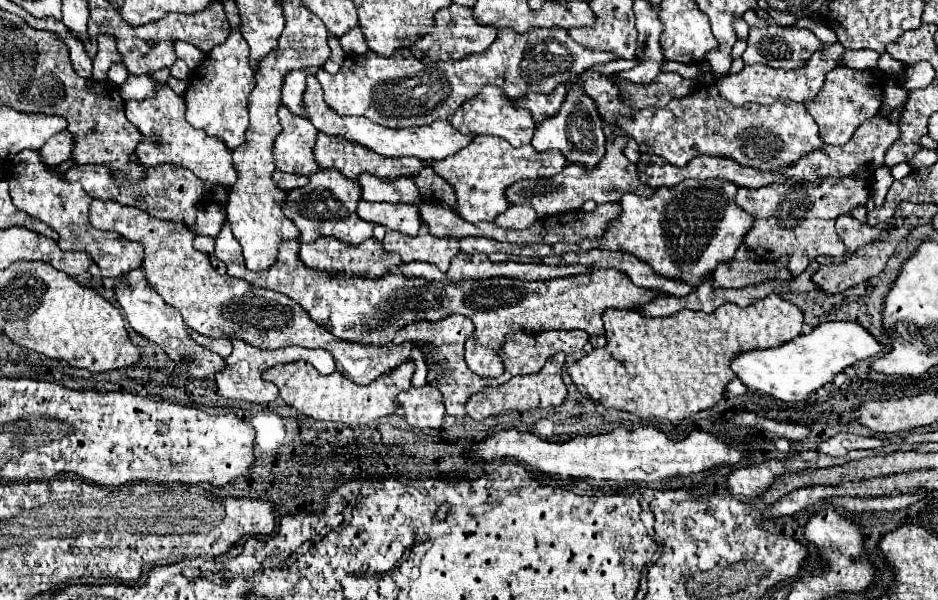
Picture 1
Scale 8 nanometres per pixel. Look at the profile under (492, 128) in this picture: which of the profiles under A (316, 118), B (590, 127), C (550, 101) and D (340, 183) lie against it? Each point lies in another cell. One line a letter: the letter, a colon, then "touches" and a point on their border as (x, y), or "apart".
A: touches (458, 129)
B: touches (533, 133)
C: touches (524, 109)
D: apart

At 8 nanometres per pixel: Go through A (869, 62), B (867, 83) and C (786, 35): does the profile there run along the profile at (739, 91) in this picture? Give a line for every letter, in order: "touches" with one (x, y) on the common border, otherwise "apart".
A: touches (842, 57)
B: touches (823, 84)
C: touches (785, 69)

